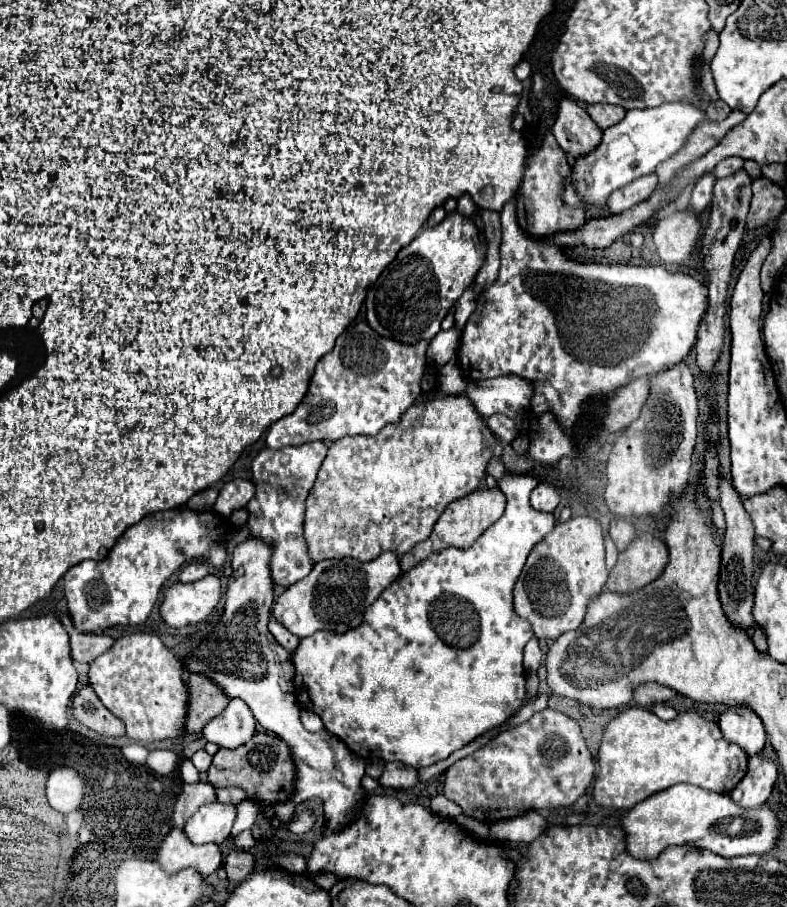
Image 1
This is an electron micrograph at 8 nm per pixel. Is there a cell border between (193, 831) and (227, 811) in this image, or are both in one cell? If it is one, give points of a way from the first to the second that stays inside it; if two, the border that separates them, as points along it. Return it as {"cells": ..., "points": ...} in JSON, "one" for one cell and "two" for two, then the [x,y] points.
{"cells":"one","points":[[211,822]]}

